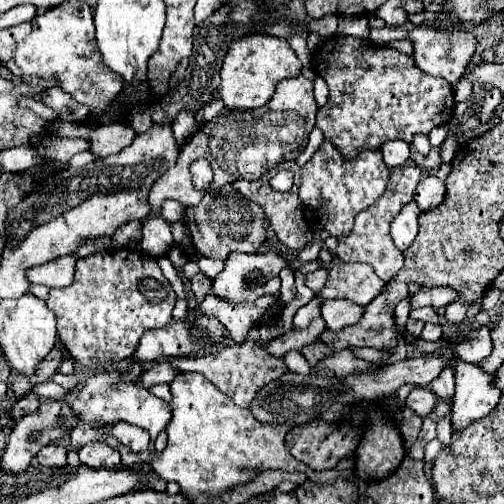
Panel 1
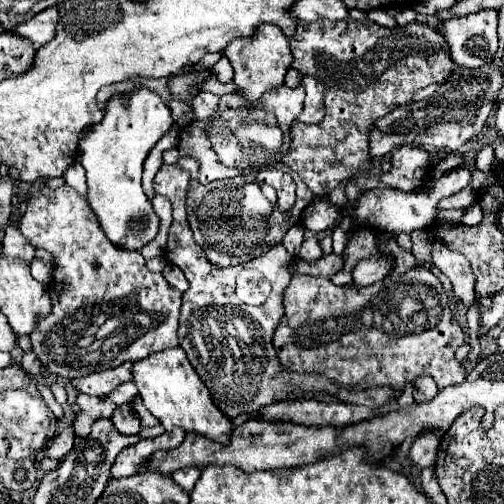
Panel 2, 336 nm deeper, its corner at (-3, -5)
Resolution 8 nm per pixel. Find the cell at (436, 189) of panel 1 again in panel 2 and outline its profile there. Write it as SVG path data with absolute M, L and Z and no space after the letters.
M475 203L475 205L471 205L471 207L465 211L465 215L463 215L461 223L463 223L463 225L467 225L467 227L471 227L471 225L479 223L481 219L483 219L483 211L481 211L481 207Z

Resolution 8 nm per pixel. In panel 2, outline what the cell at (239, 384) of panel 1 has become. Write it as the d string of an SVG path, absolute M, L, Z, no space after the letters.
M419 229L411 233L411 241L417 265L395 281L383 279L371 287L361 289L353 285L337 287L325 277L293 275L283 297L285 315L273 333L273 347L277 351L279 363L291 373L323 375L341 387L371 389L387 385L395 389L397 397L401 395L405 381L413 381L421 373L429 373L439 389L461 383L467 375L467 367L455 359L455 351L465 343L465 335L453 319L439 279L429 269L431 239L423 229Z

